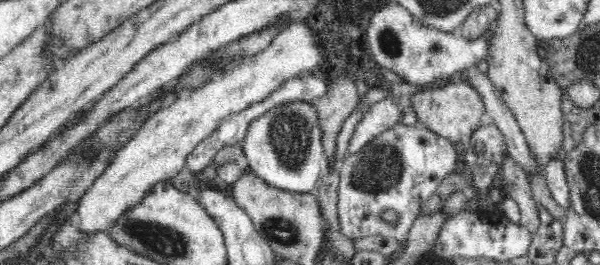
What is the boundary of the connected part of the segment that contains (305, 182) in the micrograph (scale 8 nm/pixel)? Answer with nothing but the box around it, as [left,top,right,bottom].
[243,103,327,193]

